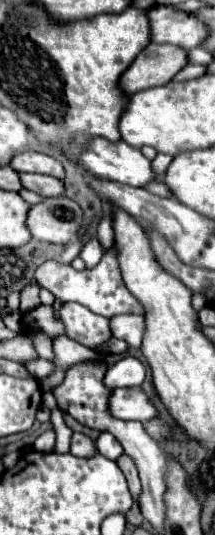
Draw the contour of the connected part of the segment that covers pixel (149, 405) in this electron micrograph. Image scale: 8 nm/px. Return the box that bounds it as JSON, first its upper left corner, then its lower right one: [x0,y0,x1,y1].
[109,388,159,420]

